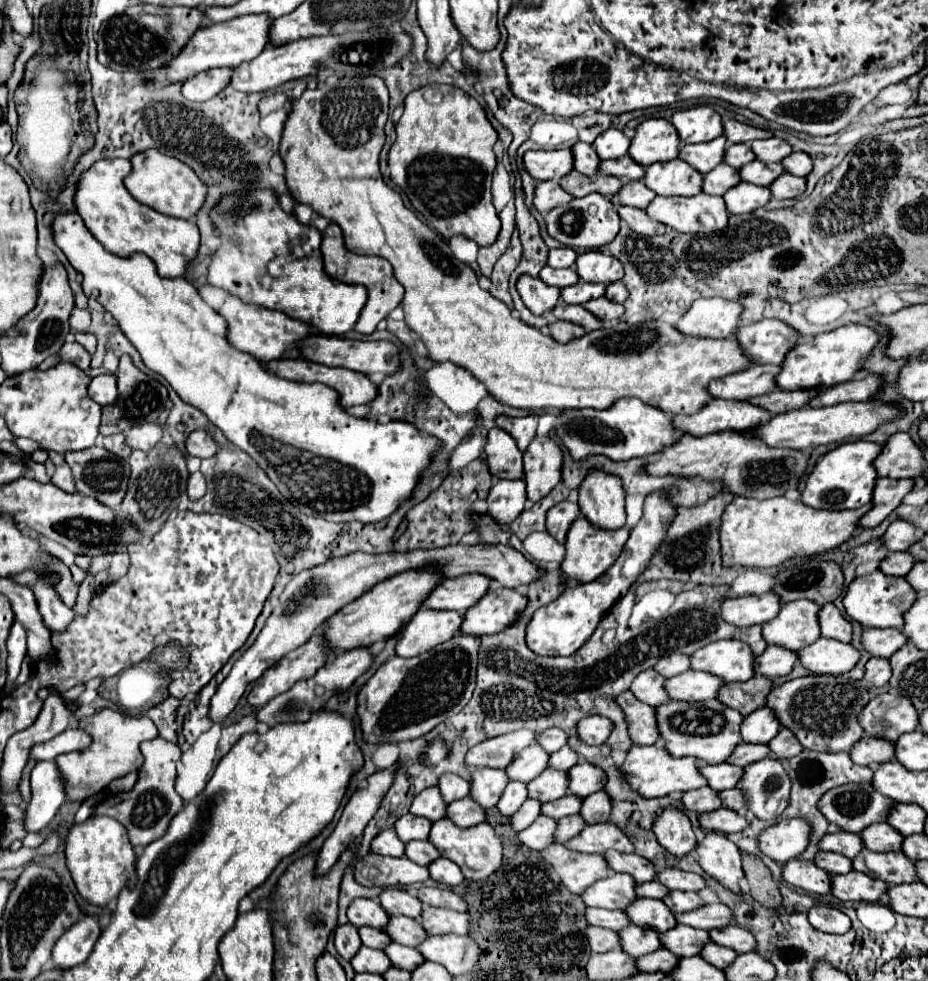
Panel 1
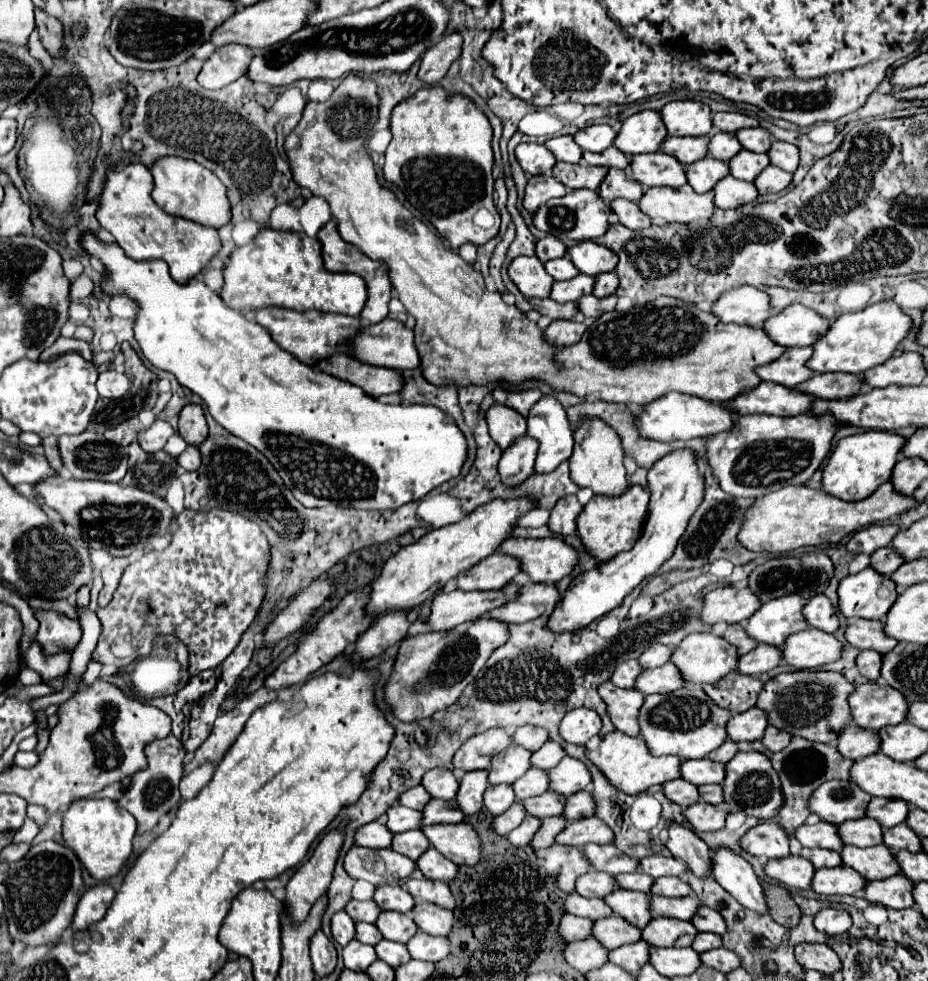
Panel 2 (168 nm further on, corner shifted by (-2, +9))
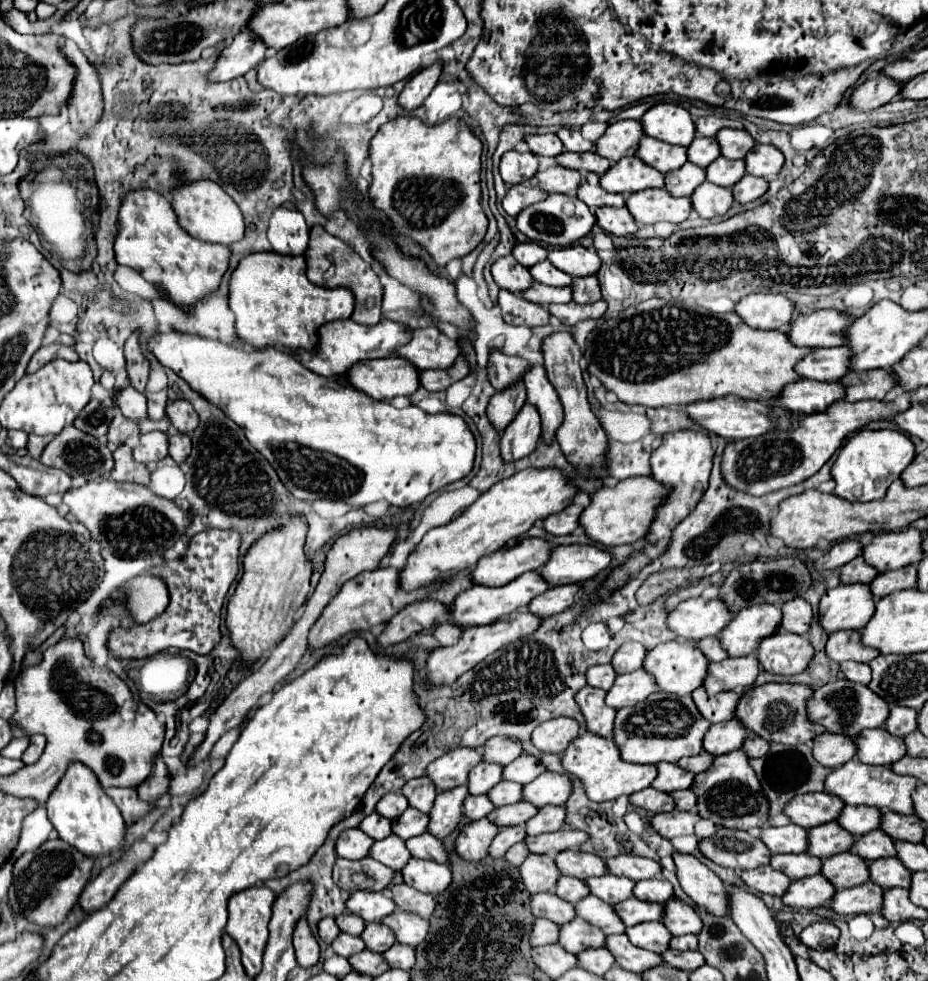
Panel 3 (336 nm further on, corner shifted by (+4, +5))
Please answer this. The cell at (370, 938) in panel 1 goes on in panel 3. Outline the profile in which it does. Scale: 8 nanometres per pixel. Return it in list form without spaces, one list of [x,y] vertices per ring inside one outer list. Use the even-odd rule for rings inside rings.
[[[338,934],[330,946],[332,946],[334,954],[344,956],[344,958],[350,958],[352,954],[364,950],[362,940],[358,936],[350,936],[350,934]]]

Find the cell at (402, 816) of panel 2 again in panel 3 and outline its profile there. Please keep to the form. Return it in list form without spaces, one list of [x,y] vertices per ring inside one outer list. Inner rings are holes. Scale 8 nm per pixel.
[[[372,812],[370,816],[366,816],[360,826],[358,826],[364,834],[368,834],[370,838],[374,840],[382,840],[386,836],[390,836],[390,820],[388,818],[382,818],[380,814]]]

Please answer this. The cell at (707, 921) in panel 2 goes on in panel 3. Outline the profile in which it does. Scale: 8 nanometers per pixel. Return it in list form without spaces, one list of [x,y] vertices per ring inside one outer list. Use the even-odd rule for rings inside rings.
[[[670,898],[664,904],[664,916],[660,922],[672,932],[672,936],[698,934],[698,930],[702,928],[702,920],[698,920],[698,914],[678,898]]]

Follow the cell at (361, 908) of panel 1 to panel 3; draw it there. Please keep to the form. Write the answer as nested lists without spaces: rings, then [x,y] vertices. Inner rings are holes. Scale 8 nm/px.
[[[340,914],[336,918],[336,924],[340,928],[340,932],[346,932],[346,934],[352,934],[352,936],[360,936],[362,930],[364,930],[364,922],[362,918],[358,918],[356,914]]]

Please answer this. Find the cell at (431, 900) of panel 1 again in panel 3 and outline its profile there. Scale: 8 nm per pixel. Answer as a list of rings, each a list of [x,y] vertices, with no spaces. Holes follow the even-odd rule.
[[[398,884],[398,886],[392,886],[392,900],[396,902],[396,906],[400,910],[406,910],[406,912],[414,912],[418,914],[420,918],[430,918],[430,914],[434,912],[434,896],[430,894],[422,894],[422,892],[416,892],[412,886],[406,886],[406,884]]]

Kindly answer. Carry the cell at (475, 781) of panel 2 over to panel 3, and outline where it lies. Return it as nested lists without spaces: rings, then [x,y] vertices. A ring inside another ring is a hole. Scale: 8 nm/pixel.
[[[458,786],[454,790],[448,790],[446,794],[438,794],[434,800],[434,806],[430,810],[430,824],[428,824],[428,832],[442,840],[444,836],[448,836],[460,822],[462,818],[462,802],[468,796],[466,786]]]

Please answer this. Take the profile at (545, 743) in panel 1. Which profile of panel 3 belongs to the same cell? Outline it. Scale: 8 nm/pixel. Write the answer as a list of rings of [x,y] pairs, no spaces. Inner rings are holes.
[[[494,736],[494,738],[486,740],[486,744],[482,746],[482,760],[492,762],[492,764],[500,764],[500,766],[510,764],[520,754],[522,754],[522,748],[512,738]]]

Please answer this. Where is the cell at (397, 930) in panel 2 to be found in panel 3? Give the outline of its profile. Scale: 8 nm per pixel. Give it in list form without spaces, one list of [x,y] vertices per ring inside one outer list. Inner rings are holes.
[[[372,922],[364,928],[364,932],[360,934],[366,950],[374,950],[374,952],[384,952],[386,948],[390,948],[394,944],[394,934],[390,934],[390,930],[386,930],[386,926],[378,926],[378,922]]]

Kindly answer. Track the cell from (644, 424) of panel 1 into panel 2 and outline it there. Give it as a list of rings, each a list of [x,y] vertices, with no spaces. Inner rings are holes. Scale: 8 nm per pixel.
[[[668,392],[650,404],[642,406],[642,412],[636,414],[636,428],[642,438],[658,440],[658,442],[674,442],[674,440],[690,440],[690,438],[706,438],[712,434],[718,434],[722,430],[728,430],[738,416],[722,408],[714,402],[704,402],[702,398],[680,394],[680,392]]]

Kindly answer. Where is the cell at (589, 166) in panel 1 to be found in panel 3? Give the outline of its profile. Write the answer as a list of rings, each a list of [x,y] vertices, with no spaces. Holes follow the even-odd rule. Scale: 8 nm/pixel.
[[[528,134],[528,136],[524,136],[524,140],[530,146],[530,152],[534,152],[536,156],[554,158],[564,150],[564,146],[556,134]]]

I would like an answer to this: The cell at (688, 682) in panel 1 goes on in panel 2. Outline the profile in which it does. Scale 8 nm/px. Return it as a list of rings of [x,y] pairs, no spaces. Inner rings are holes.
[[[668,662],[668,666],[644,670],[644,674],[640,674],[636,680],[636,688],[642,694],[670,694],[684,684],[686,682],[682,678],[682,672],[672,662]]]

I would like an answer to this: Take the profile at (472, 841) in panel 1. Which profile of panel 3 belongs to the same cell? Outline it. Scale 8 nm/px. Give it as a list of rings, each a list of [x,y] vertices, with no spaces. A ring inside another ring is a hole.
[[[420,834],[420,836],[414,836],[410,840],[406,840],[406,846],[412,854],[412,858],[422,858],[422,860],[434,860],[434,862],[440,862],[440,864],[446,864],[446,850],[444,850],[444,844],[436,838],[430,838],[430,834]]]

